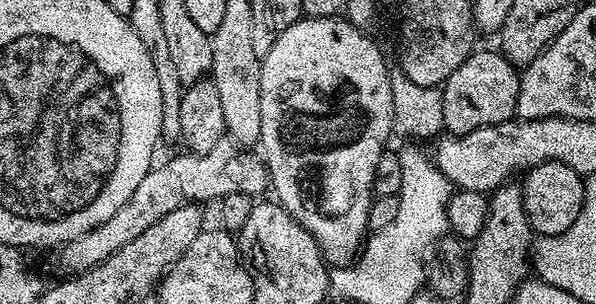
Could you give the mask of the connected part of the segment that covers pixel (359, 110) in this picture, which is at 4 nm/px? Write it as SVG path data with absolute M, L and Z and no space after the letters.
M302 16L278 40L274 40L274 48L261 58L261 134L258 141L262 151L264 165L270 175L270 186L276 194L275 201L287 208L292 216L304 228L310 231L320 246L320 253L329 267L347 266L357 257L366 235L369 233L368 213L372 207L372 185L374 184L374 168L378 165L378 156L382 156L389 145L388 137L393 137L392 121L394 120L394 100L391 99L390 67L384 63L384 54L376 47L372 38L367 38L365 31L359 26L353 26L343 17L339 18L309 18Z

